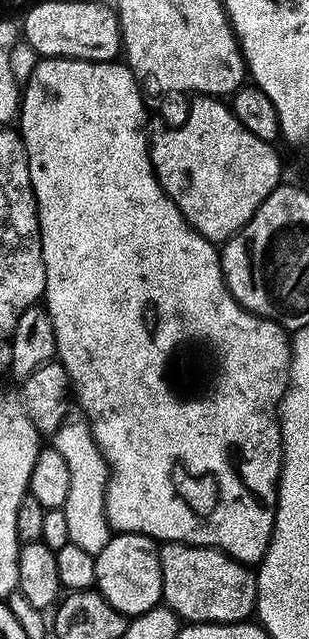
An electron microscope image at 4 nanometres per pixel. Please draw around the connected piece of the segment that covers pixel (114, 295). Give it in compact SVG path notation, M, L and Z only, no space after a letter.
M41 58L28 82L24 83L19 103L19 133L27 148L31 184L37 197L45 265L43 305L55 328L56 357L67 368L76 401L81 401L80 409L89 419L95 444L109 466L105 515L110 531L146 534L161 544L183 542L193 546L212 546L236 561L257 564L267 552L277 511L277 481L281 479L283 453L279 415L285 392L289 389L289 371L293 365L291 338L286 327L269 318L261 318L237 303L225 283L218 247L187 221L159 184L149 159L144 101L146 99L136 76L128 65L117 60L80 62L78 58Z

